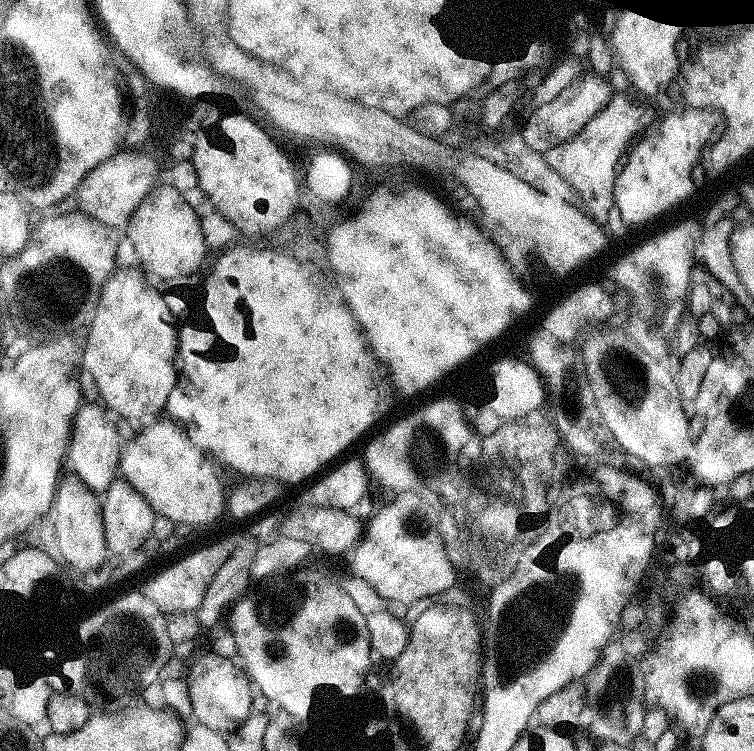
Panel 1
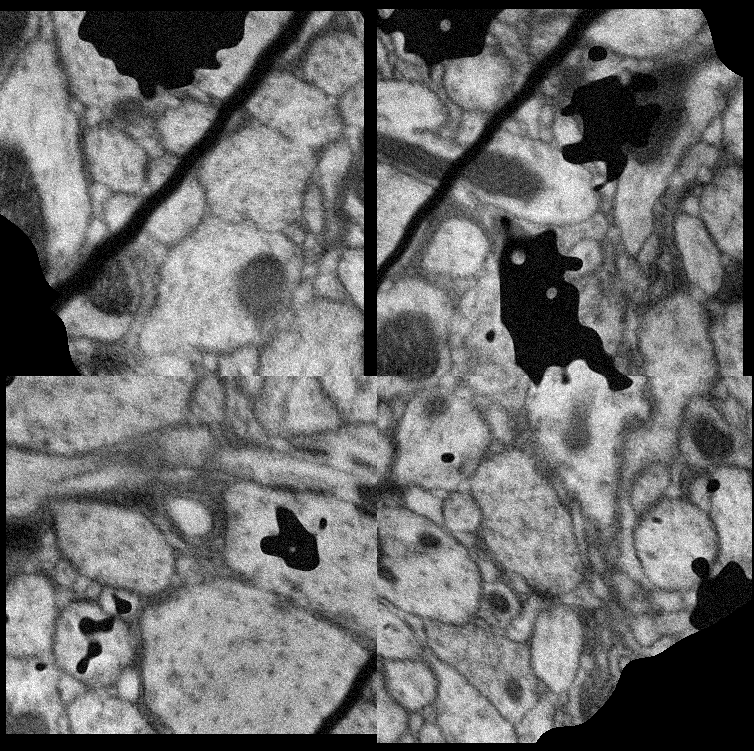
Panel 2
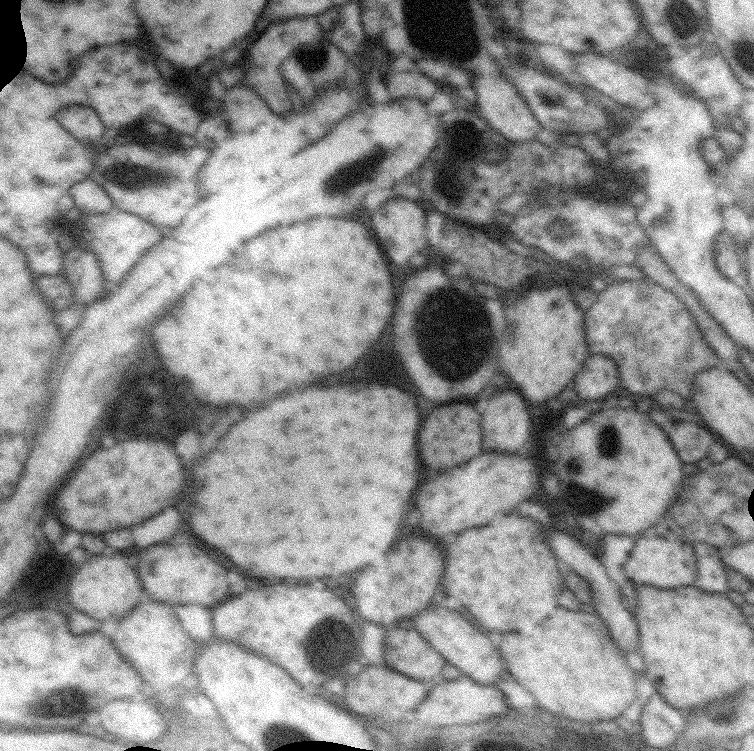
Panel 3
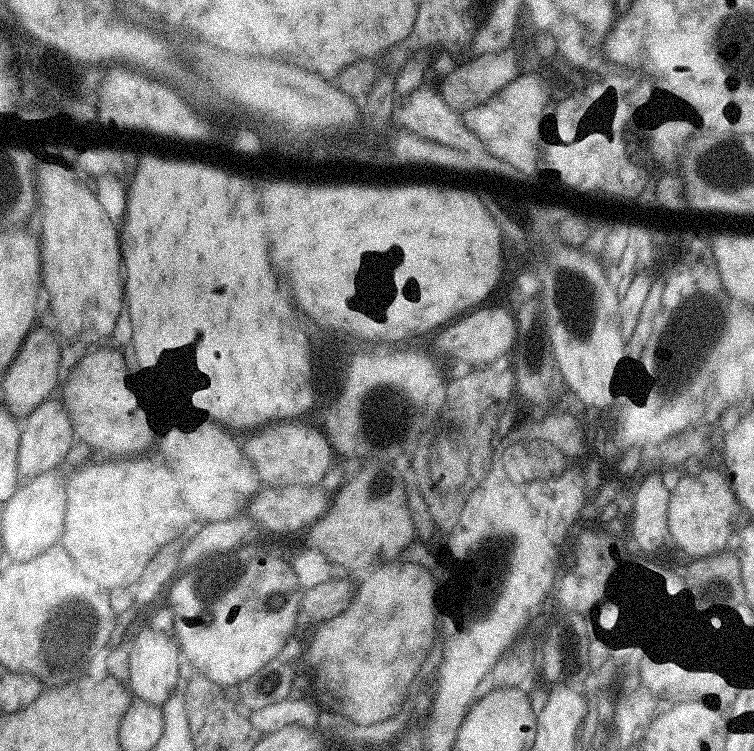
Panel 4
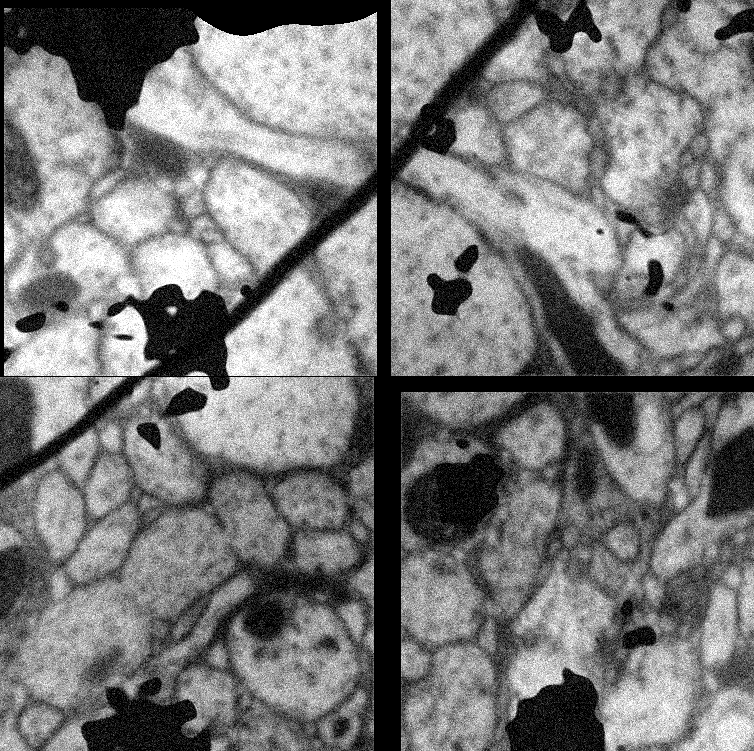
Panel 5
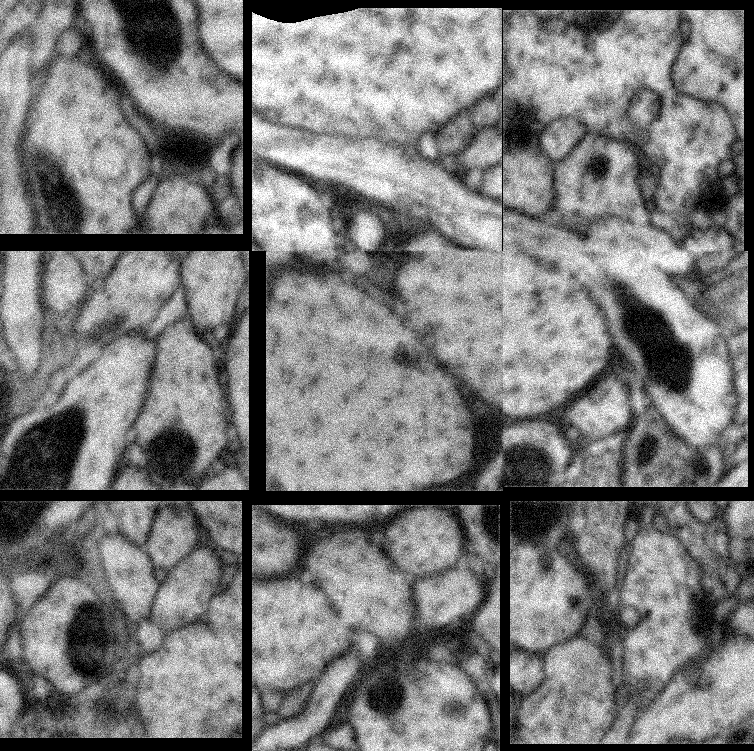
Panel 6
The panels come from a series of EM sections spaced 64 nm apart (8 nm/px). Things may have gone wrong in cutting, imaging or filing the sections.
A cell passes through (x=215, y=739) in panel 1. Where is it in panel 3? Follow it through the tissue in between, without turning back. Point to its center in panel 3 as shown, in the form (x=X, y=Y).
(x=713, y=576)

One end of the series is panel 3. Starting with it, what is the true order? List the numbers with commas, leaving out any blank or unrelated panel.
3, 6, 5, 2, 4, 1

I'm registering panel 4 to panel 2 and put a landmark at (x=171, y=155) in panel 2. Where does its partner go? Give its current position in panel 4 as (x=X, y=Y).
(x=66, y=403)

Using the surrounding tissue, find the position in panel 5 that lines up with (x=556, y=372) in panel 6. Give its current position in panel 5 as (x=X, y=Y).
(x=485, y=358)

